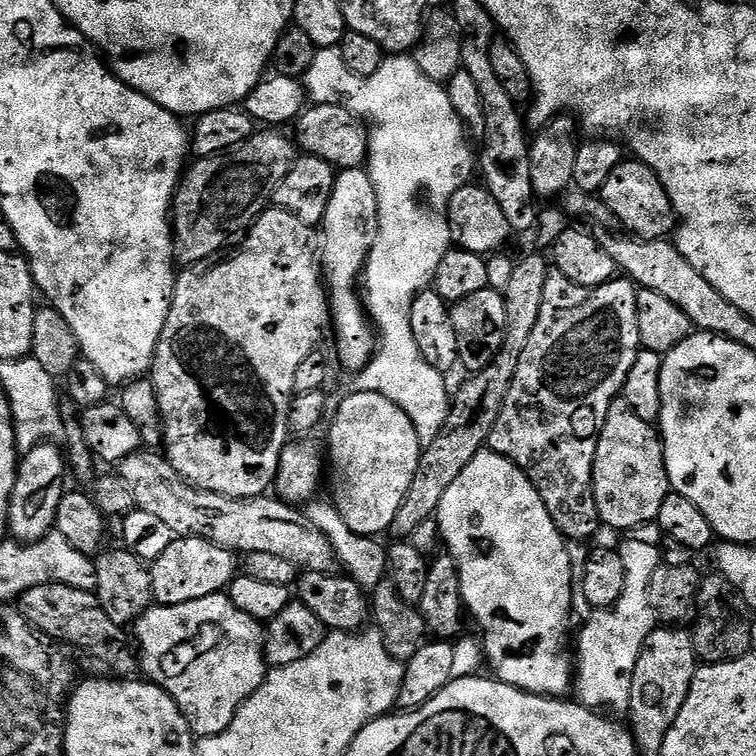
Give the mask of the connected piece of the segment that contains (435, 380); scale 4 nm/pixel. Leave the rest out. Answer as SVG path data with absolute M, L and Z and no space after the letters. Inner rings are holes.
M339 47L317 48L310 70L302 77L307 99L312 104L343 104L350 114L363 122L368 130L368 159L366 171L372 179L374 194L378 202L380 225L374 238L374 246L368 251L368 260L362 273L362 303L378 333L378 347L372 353L372 360L355 373L355 391L382 394L390 398L414 422L414 430L422 442L438 438L448 420L450 388L444 385L445 373L439 372L418 350L414 342L414 330L410 330L410 306L419 292L433 287L438 265L453 247L451 226L448 224L448 203L456 191L470 184L474 176L474 148L460 116L448 97L447 87L438 81L431 81L408 54L392 54L384 59L382 66L369 76L359 76L342 62ZM420 192L428 195L432 208L420 205Z

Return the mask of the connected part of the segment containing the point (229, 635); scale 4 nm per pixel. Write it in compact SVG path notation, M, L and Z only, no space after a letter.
M224 592L178 606L161 604L147 608L136 621L134 631L143 675L170 694L196 738L226 731L242 702L262 686L270 671L264 659L265 629L261 621L242 614Z

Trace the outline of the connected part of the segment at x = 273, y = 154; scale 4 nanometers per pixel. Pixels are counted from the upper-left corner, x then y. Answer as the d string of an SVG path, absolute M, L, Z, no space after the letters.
M260 130L247 142L223 156L211 156L205 160L196 158L191 161L190 167L180 177L174 201L177 265L187 266L219 257L225 250L239 244L247 236L249 228L273 203L277 186L284 181L298 159L298 148L293 137L283 136L280 132L283 131Z

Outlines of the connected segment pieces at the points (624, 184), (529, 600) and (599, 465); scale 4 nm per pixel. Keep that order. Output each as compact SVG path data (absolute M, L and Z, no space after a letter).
M625 158L610 178L606 178L606 186L598 193L607 208L612 211L615 223L620 224L625 233L631 234L638 240L662 240L673 235L678 223L676 214L672 210L672 203L664 189L664 183L640 160Z
M491 450L480 452L474 458L474 462L470 462L470 466L466 466L466 470L462 470L462 474L458 474L458 478L454 478L450 490L446 490L446 495L442 497L440 509L436 511L434 520L435 523L440 523L440 536L448 543L447 555L452 556L456 563L467 615L473 616L477 626L484 631L482 652L486 657L487 667L489 664L496 671L493 672L495 679L499 680L501 684L509 684L524 692L533 692L536 696L567 697L574 684L574 656L570 651L570 636L568 640L568 619L572 616L572 588L574 592L574 573L568 553L570 544L558 530L554 518L550 518L550 510L546 510L546 502L542 502L542 498L530 482L530 478L526 478L524 471L518 466L514 466L514 462L510 462L502 454Z
M622 398L612 401L606 414L606 422L596 437L596 453L592 467L592 489L598 506L601 525L625 528L640 528L652 524L662 510L662 502L670 491L664 441L653 425L642 422L634 410Z

